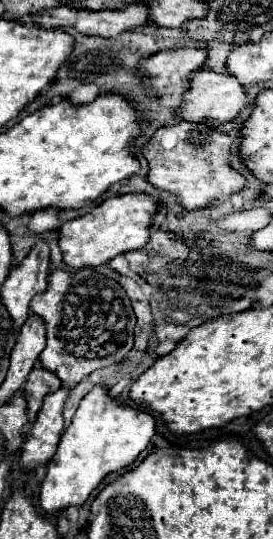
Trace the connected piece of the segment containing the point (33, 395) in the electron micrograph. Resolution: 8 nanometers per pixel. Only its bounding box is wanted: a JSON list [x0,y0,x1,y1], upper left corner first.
[24,365,62,423]

